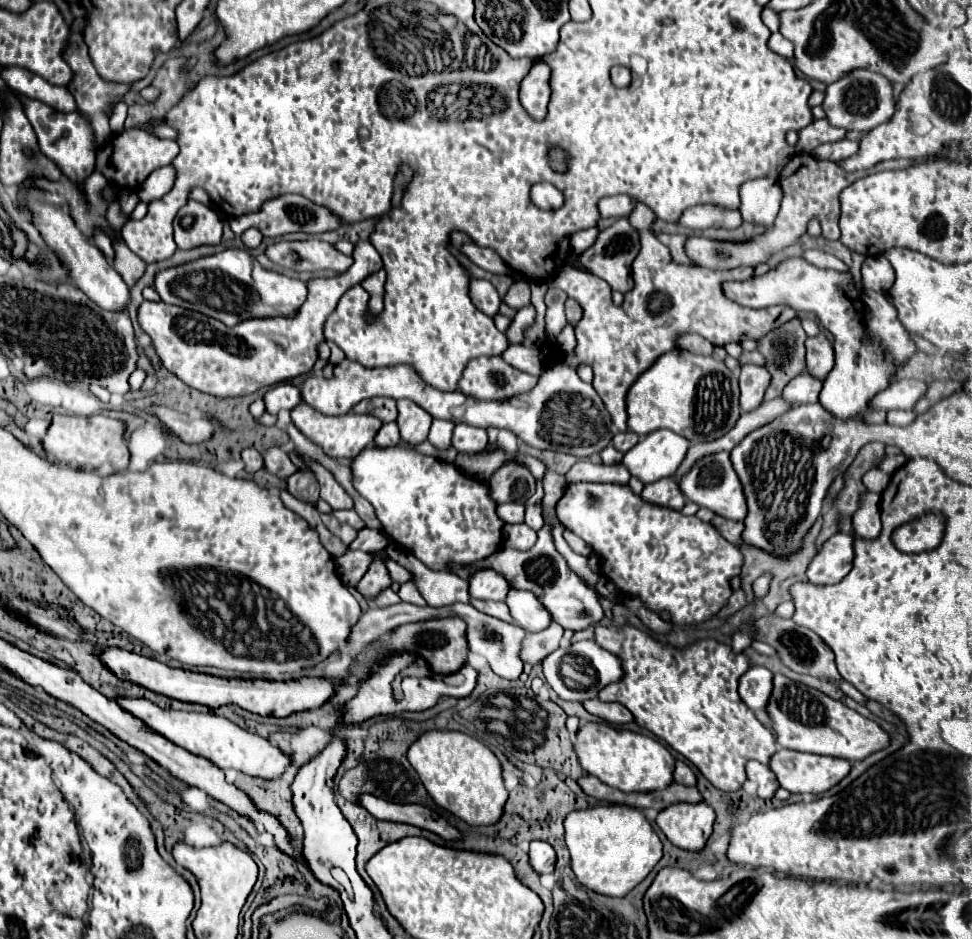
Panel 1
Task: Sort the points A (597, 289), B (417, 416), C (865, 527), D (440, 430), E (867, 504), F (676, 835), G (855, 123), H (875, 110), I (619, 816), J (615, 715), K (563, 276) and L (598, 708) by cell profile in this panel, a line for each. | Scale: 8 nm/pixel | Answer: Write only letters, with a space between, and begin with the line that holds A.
A K
B
C E
D
F
G H
I
J L

